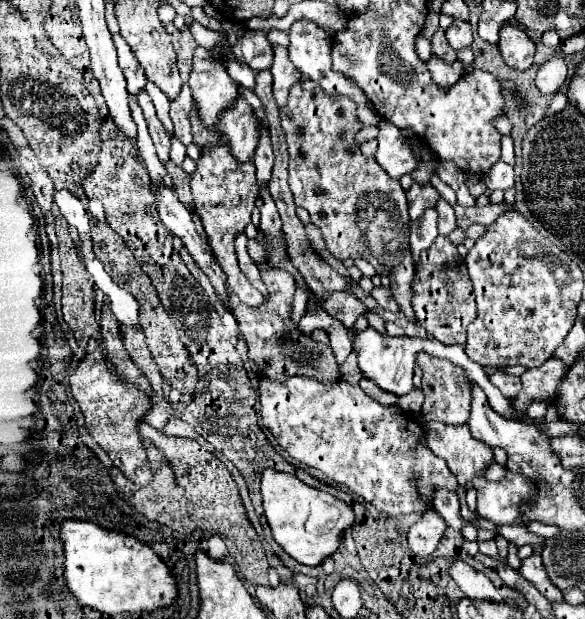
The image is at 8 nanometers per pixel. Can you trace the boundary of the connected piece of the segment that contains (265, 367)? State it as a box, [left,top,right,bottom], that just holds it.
[232,270,340,384]

